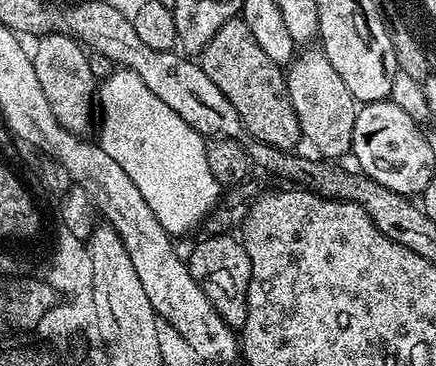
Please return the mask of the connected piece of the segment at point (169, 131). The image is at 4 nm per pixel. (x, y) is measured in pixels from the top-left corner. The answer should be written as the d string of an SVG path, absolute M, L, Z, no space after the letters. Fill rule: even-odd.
M125 68L113 69L98 86L98 126L100 122L100 138L98 145L106 156L110 156L130 176L134 188L142 192L142 200L150 204L150 212L158 216L158 224L166 228L173 236L188 234L196 225L203 223L216 210L222 198L222 184L214 180L214 172L210 172L208 163L208 147L204 135L199 134L178 112L174 112L167 104L162 104L150 88L142 82L133 70Z

